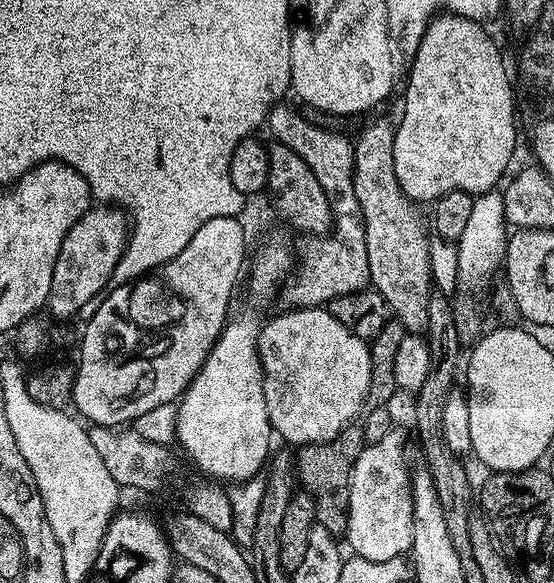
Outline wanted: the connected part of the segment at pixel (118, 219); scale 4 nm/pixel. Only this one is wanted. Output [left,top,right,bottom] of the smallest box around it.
[46,204,129,321]

